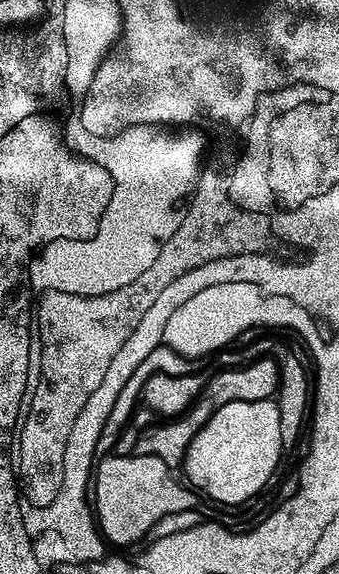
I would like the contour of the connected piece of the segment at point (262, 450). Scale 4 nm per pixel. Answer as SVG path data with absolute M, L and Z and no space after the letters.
M236 403L222 409L204 433L194 441L190 451L190 473L198 485L206 485L210 477L226 477L238 469L238 477L254 465L274 465L274 457L282 457L282 411L276 403Z

